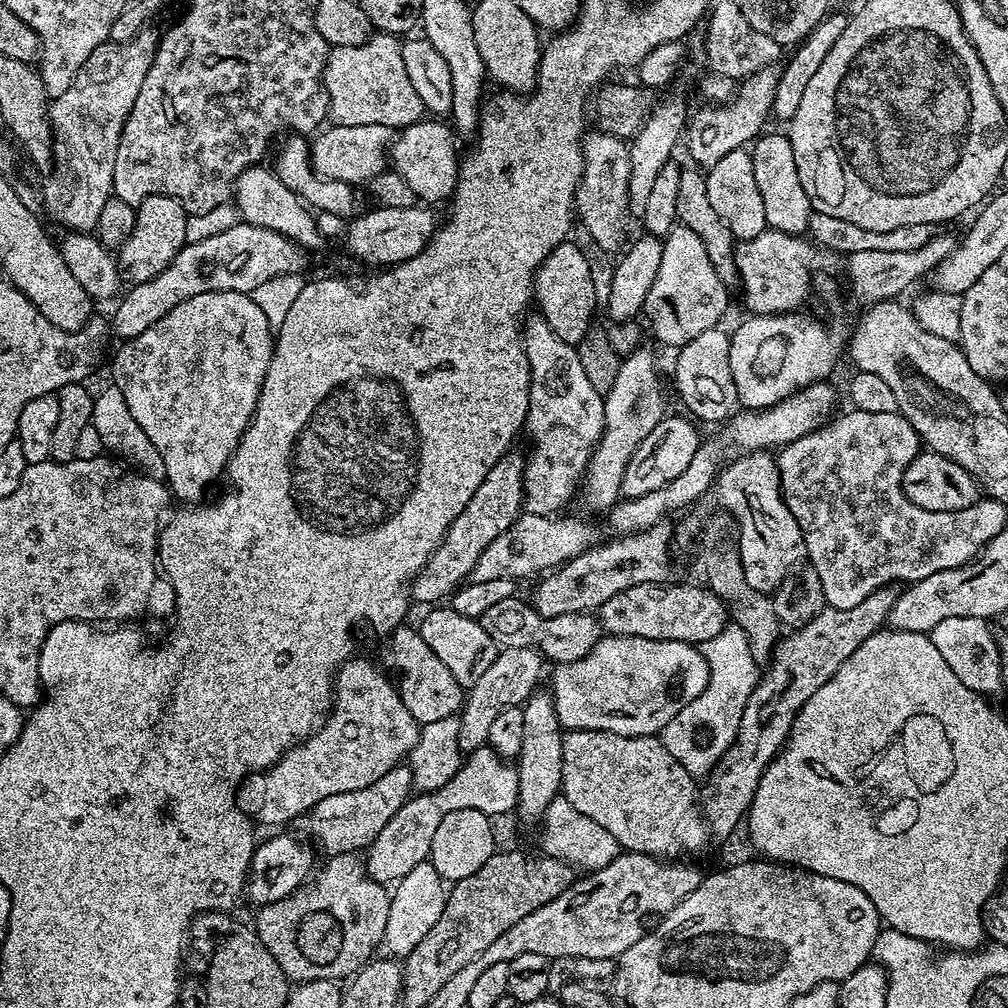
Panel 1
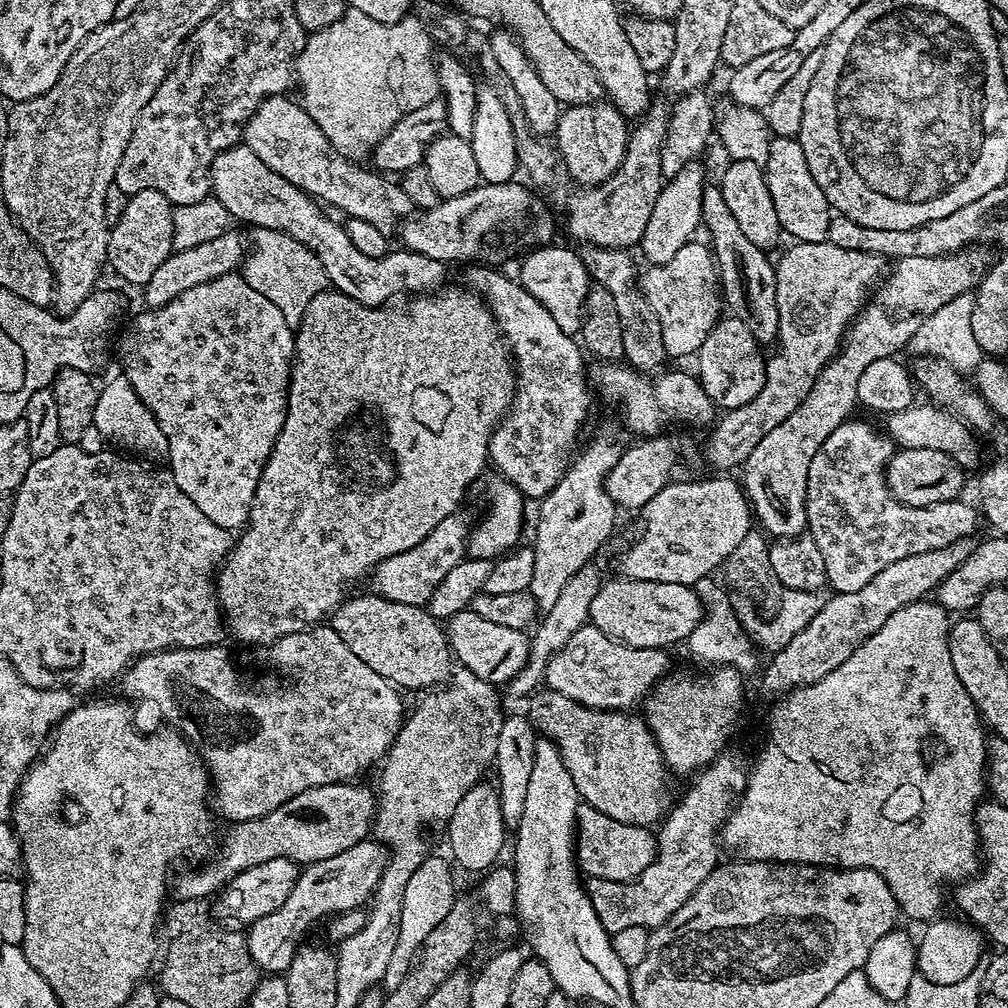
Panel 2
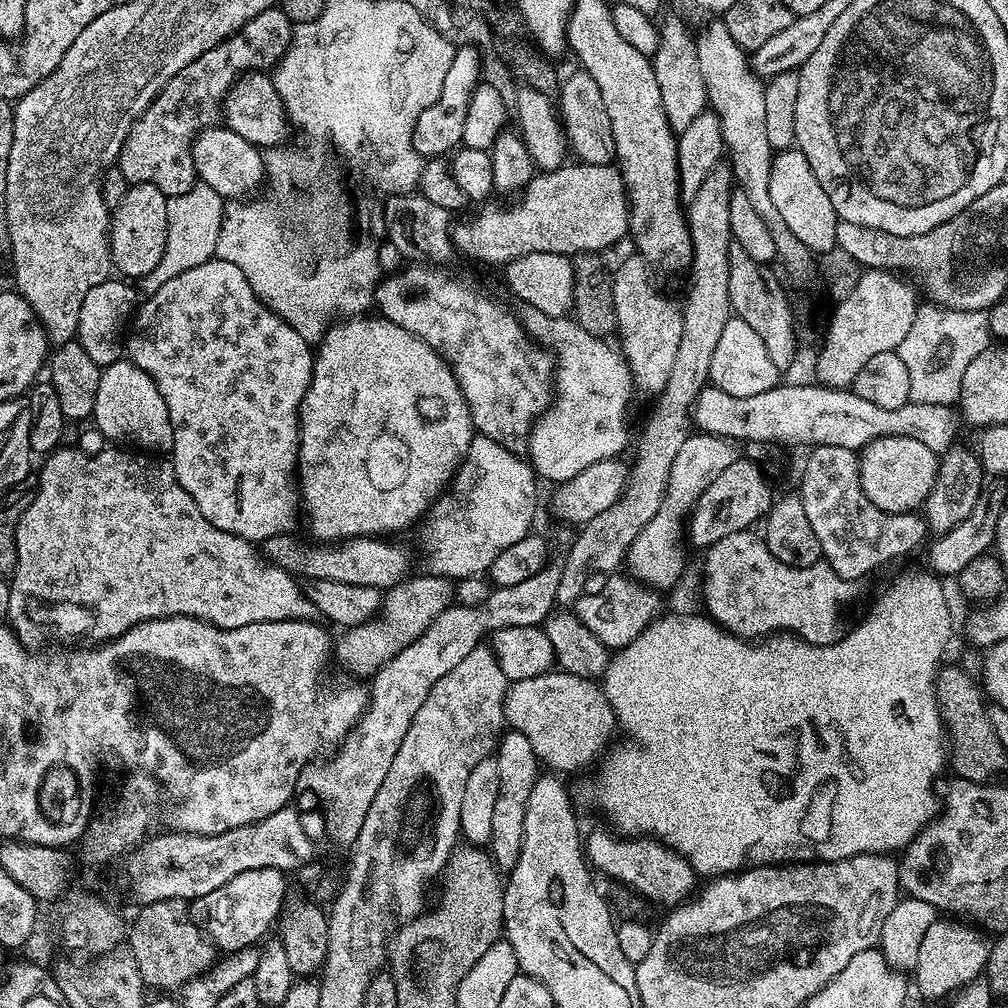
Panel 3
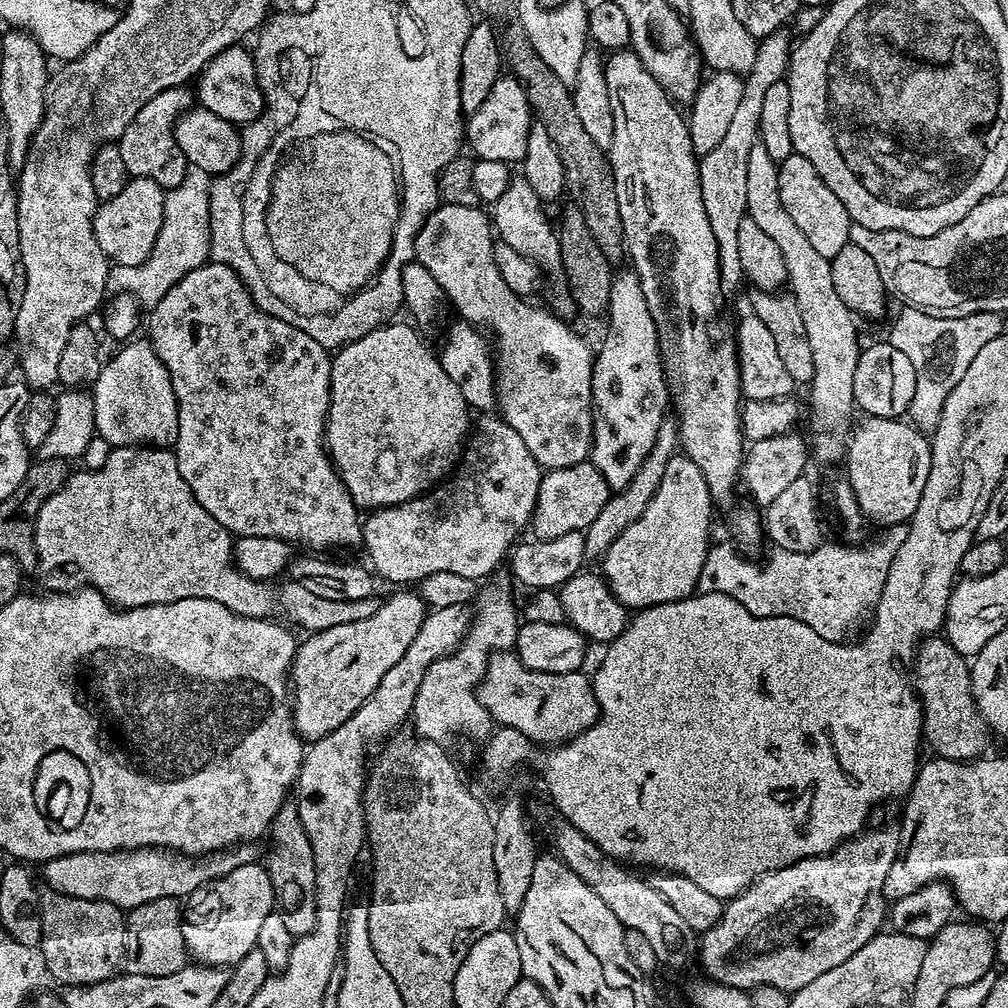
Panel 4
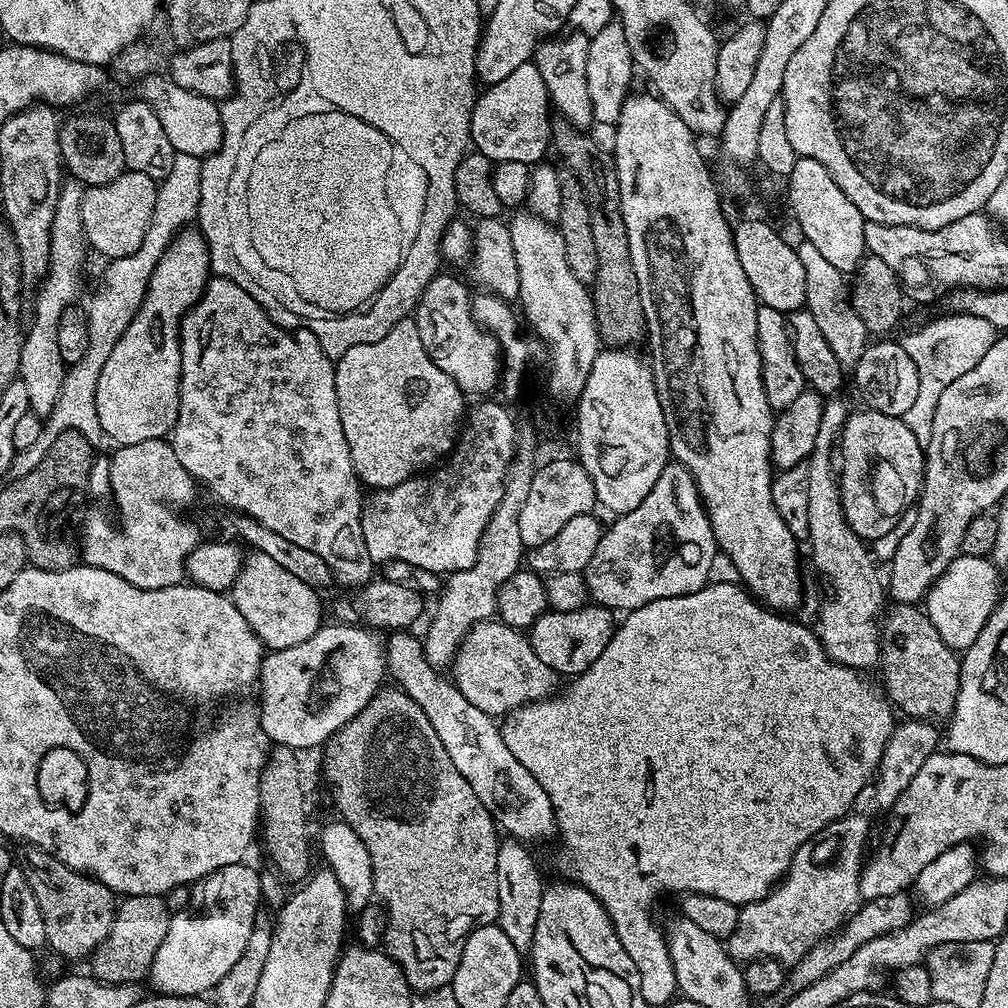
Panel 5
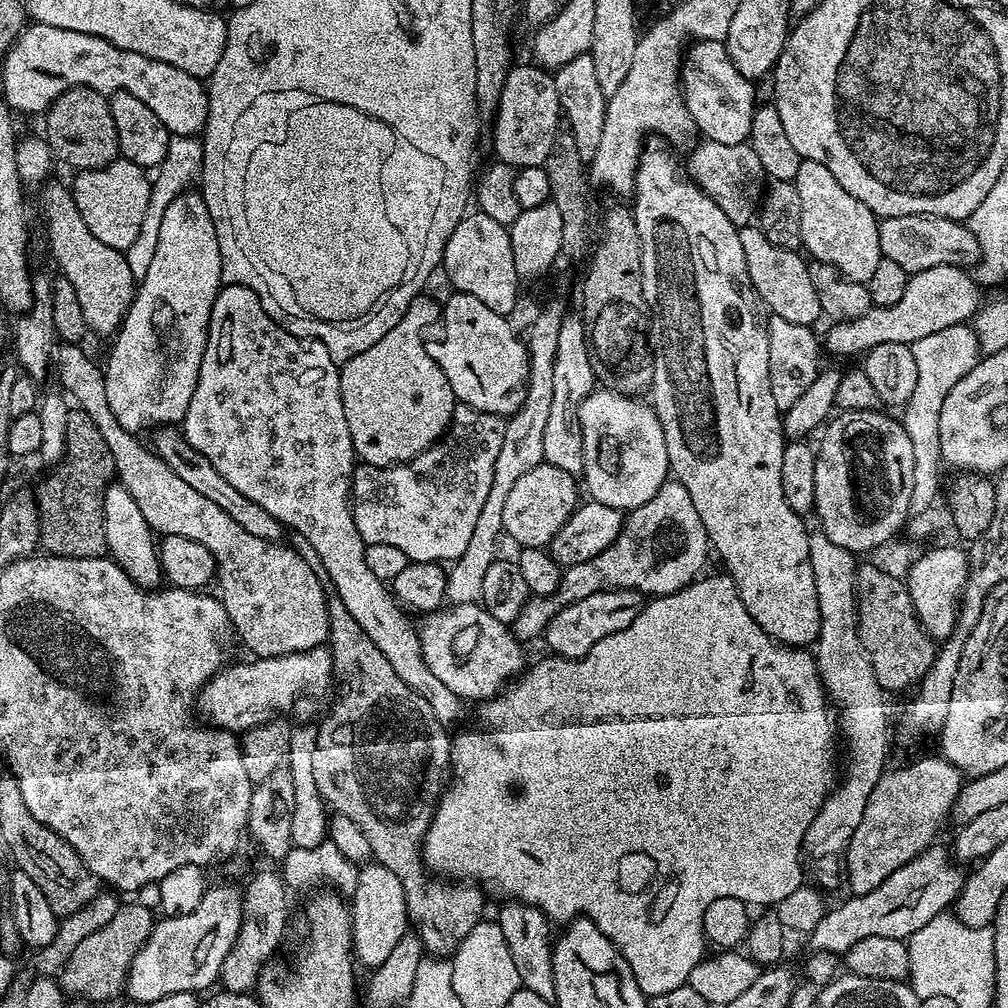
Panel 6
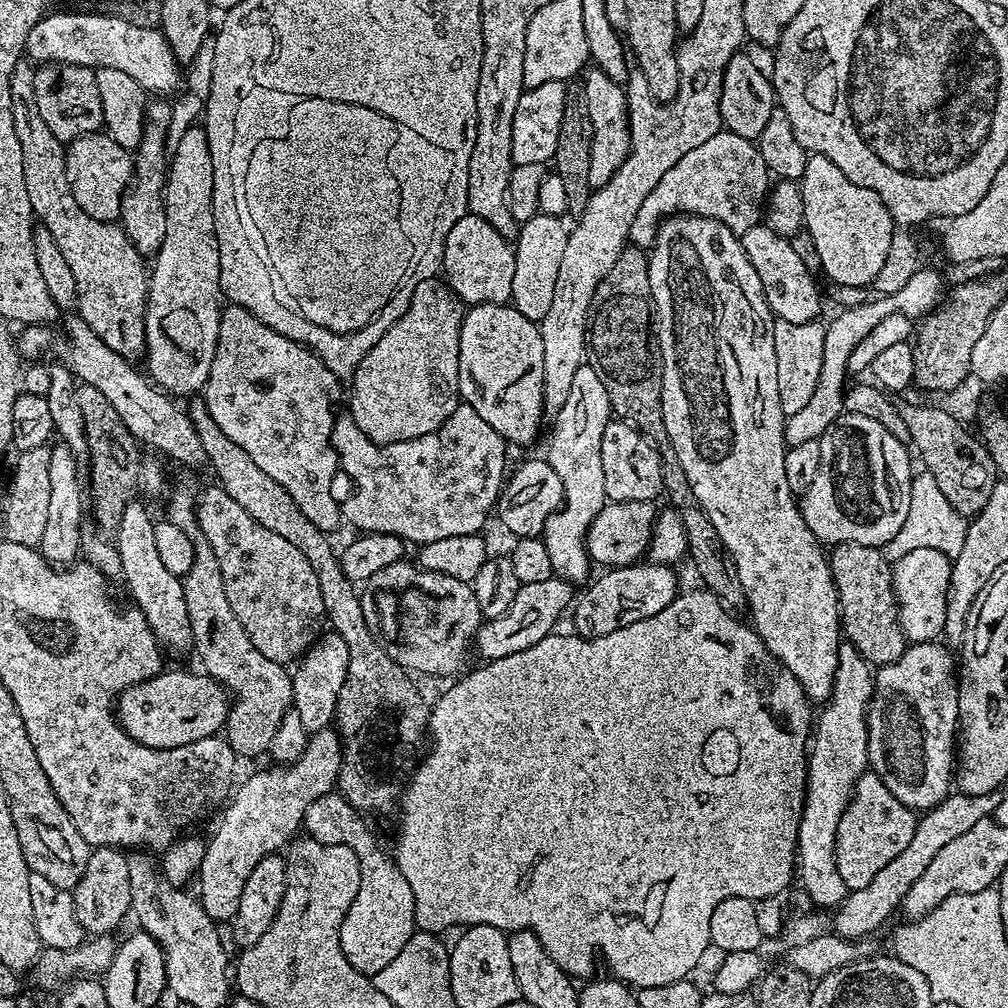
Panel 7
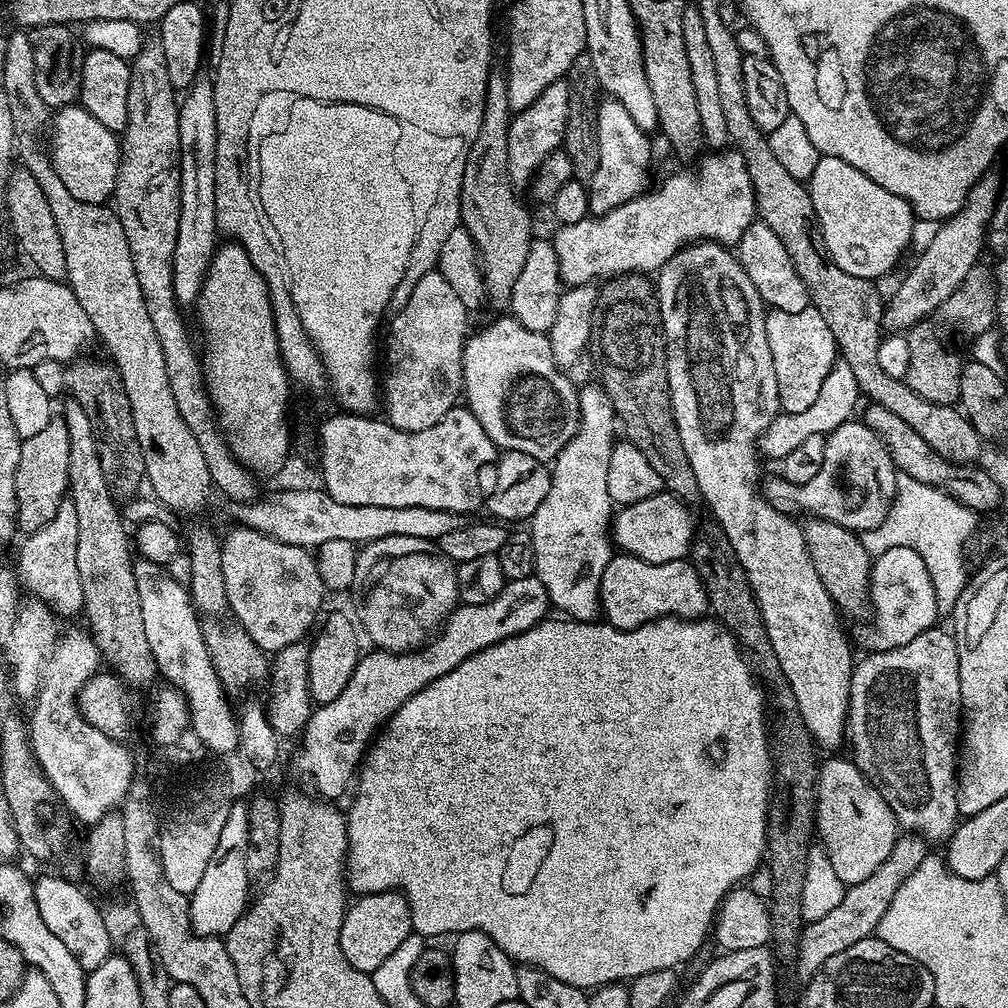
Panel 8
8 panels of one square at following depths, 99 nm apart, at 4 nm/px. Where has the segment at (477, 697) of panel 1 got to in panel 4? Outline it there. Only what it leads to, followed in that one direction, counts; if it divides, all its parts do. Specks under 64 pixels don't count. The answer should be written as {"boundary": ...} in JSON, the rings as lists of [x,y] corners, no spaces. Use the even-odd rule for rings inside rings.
{"boundary":[[[781,30],[763,37],[756,47],[755,60],[751,70],[745,75],[742,99],[733,115],[729,129],[722,142],[710,150],[710,154],[699,157],[700,185],[702,186],[702,204],[706,206],[706,216],[714,230],[720,255],[720,279],[723,287],[736,288],[744,280],[742,258],[738,258],[738,226],[746,219],[746,170],[750,159],[750,150],[758,142],[763,107],[763,97],[771,86],[787,75],[791,60],[792,41],[787,31]],[[665,418],[658,432],[658,438],[654,442],[646,462],[638,470],[638,474],[634,474],[634,478],[625,488],[613,491],[609,495],[608,504],[602,506],[602,514],[598,514],[598,518],[594,518],[594,522],[586,529],[584,535],[586,557],[603,557],[604,551],[612,545],[614,538],[618,538],[618,534],[622,534],[622,530],[626,530],[626,526],[630,526],[630,522],[634,522],[640,517],[642,510],[646,510],[650,498],[654,498],[654,490],[658,490],[658,482],[662,482],[662,474],[666,474],[666,462],[670,462],[670,458],[677,455],[677,452],[677,421],[672,418]]]}

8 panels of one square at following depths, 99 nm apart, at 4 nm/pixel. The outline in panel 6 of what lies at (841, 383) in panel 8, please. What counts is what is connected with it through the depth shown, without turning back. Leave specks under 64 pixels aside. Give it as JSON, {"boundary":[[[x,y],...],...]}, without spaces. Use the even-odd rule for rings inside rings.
{"boundary":[[[953,264],[930,266],[930,270],[913,272],[900,301],[894,305],[871,307],[868,312],[853,320],[841,320],[831,325],[826,348],[836,356],[852,356],[856,348],[867,350],[886,342],[912,345],[926,334],[938,334],[946,326],[971,321],[982,307],[981,285],[965,269]]]}

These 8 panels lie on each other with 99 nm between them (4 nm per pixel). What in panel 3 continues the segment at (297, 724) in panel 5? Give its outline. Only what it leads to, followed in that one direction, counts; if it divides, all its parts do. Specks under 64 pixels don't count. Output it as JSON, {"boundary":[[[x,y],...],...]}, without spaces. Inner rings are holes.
{"boundary":[[[411,575],[401,584],[395,584],[393,588],[383,593],[382,603],[378,615],[359,624],[357,628],[347,629],[341,640],[334,644],[334,656],[346,671],[352,672],[356,678],[371,678],[390,658],[394,658],[406,646],[410,646],[442,614],[442,610],[451,608],[456,599],[456,589],[453,581],[446,576]]]}

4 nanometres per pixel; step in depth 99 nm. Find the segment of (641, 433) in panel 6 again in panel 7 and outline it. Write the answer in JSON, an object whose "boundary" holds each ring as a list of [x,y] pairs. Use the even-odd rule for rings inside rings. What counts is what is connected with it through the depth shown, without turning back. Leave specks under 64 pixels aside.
{"boundary":[[[613,419],[602,434],[602,478],[609,501],[655,501],[662,492],[662,466],[655,444],[631,424]]]}

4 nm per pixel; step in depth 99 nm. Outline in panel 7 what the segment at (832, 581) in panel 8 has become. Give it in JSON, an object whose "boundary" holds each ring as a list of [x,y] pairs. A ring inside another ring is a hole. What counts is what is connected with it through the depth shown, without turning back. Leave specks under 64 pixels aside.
{"boundary":[[[858,542],[837,544],[828,556],[828,565],[840,603],[840,631],[847,643],[853,644],[869,665],[889,664],[902,658],[906,647],[900,625],[896,592],[892,589],[892,564],[883,551],[874,546],[858,546]]]}

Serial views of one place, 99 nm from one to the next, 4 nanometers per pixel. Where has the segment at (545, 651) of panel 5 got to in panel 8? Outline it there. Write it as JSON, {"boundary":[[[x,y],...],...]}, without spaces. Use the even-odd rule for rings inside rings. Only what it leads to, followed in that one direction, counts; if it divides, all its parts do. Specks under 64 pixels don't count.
{"boundary":[[[616,554],[606,566],[606,574],[602,574],[600,611],[607,623],[625,632],[666,616],[694,620],[703,617],[709,606],[704,583],[687,559],[655,564],[637,556]]]}

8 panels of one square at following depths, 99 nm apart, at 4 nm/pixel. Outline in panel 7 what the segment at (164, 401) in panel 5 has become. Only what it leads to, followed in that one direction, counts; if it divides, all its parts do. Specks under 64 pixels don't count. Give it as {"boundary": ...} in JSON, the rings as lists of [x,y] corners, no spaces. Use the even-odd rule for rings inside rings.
{"boundary":[[[196,125],[186,130],[170,154],[168,185],[164,189],[166,238],[162,238],[162,246],[150,264],[148,309],[144,315],[147,375],[155,387],[176,398],[191,397],[203,389],[218,346],[222,293],[213,198],[210,142],[203,127]]]}

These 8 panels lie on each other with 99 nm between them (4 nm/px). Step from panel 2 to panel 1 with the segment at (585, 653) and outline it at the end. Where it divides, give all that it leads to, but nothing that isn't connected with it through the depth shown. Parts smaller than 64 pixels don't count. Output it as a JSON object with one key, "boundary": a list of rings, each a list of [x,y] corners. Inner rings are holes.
{"boundary":[[[601,635],[590,654],[578,658],[578,662],[561,664],[555,670],[550,691],[561,729],[598,730],[623,736],[656,736],[670,718],[702,694],[708,682],[708,664],[697,645],[637,636]]]}

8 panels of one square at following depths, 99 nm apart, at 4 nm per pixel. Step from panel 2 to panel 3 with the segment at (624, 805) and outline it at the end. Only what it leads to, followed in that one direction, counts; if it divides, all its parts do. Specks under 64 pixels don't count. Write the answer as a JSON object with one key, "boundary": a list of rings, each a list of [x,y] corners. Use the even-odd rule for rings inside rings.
{"boundary":[[[549,670],[544,675],[529,680],[511,681],[508,693],[504,696],[504,719],[511,731],[521,732],[526,734],[526,738],[530,738],[530,746],[541,765],[548,767],[549,764],[552,767],[549,769],[560,774],[576,772],[579,768],[591,769],[613,743],[612,735],[618,732],[616,715],[603,687],[595,679],[575,676],[573,672],[559,670]]]}

